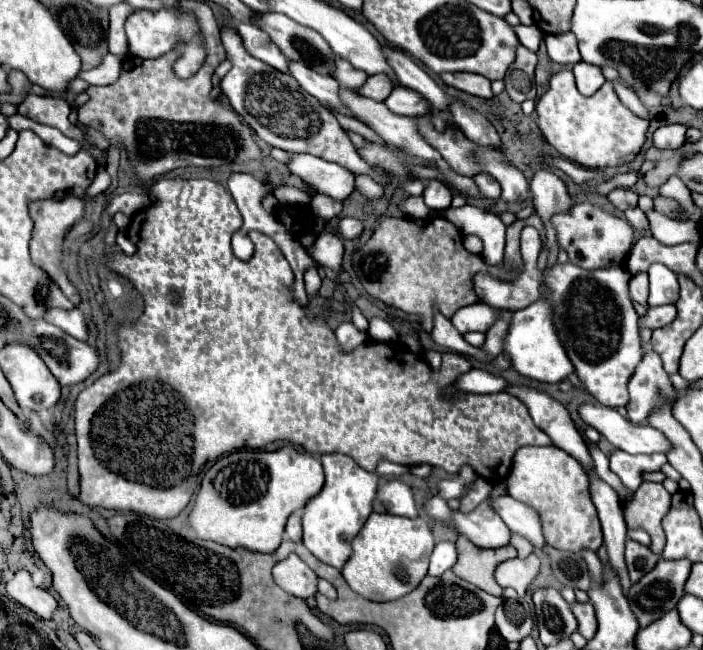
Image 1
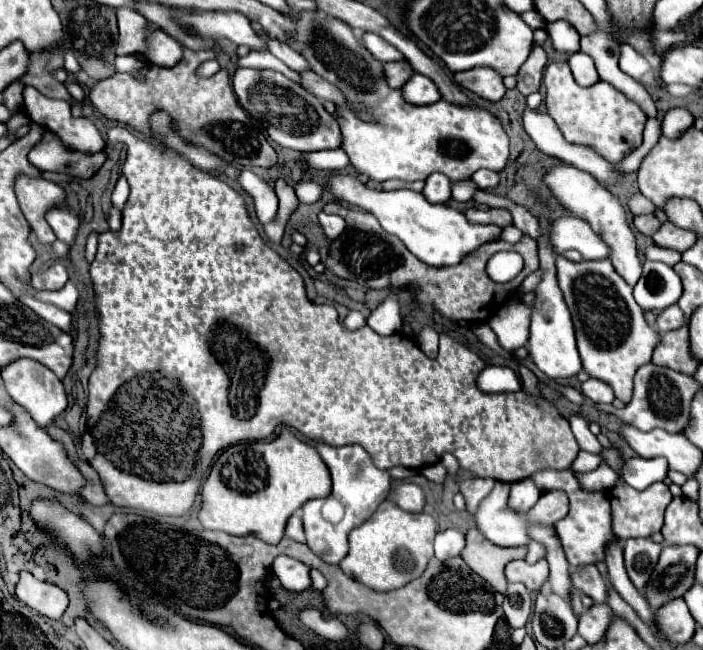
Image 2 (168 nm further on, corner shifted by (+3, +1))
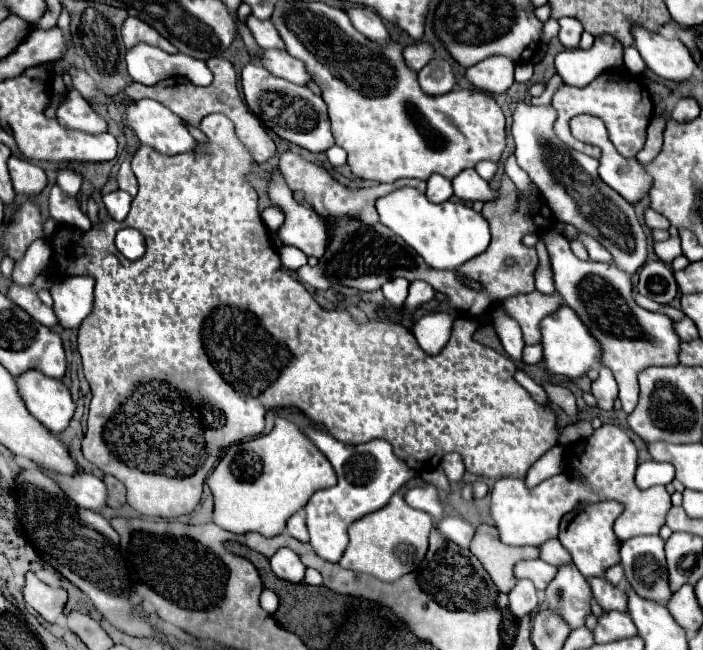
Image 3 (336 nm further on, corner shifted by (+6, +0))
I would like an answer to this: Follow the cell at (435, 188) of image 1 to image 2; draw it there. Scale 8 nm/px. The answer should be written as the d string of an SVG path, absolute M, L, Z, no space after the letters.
M432 173L426 179L422 195L430 203L446 203L450 199L450 179L446 175L442 175L442 173Z

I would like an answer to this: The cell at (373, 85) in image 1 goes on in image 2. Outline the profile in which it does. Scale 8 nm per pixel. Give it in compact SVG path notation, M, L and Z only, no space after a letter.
M400 61L400 63L384 63L384 77L386 77L386 83L388 87L392 89L400 89L412 75L412 67L406 63L406 61Z

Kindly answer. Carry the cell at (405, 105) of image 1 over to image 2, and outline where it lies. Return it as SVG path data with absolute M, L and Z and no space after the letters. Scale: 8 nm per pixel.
M414 73L400 91L402 91L404 99L412 105L430 105L430 103L440 101L440 93L438 93L436 85L420 73Z

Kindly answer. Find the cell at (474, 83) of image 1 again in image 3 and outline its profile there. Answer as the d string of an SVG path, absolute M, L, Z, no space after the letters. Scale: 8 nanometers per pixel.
M489 56L467 70L467 80L489 94L501 94L515 82L515 62L505 56Z

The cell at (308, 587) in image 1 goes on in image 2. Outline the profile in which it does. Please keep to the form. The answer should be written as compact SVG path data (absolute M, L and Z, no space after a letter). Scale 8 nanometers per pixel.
M280 555L274 559L272 571L288 591L306 591L312 583L310 567L286 555Z

